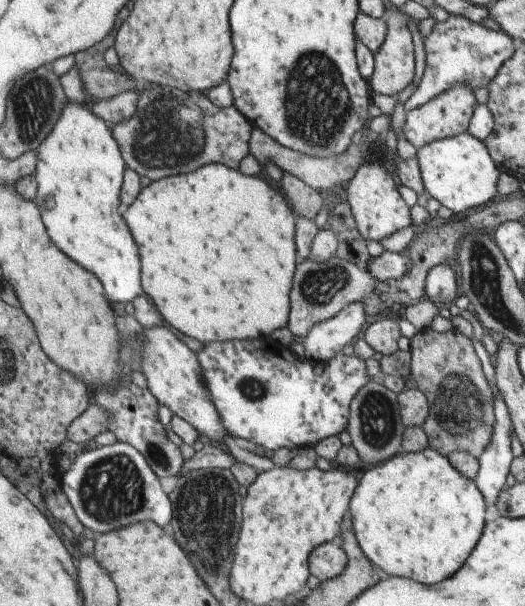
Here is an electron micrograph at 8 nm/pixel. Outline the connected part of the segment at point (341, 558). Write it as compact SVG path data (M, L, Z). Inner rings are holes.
M327 542L311 554L311 573L321 581L339 577L348 566L349 558L342 546Z

